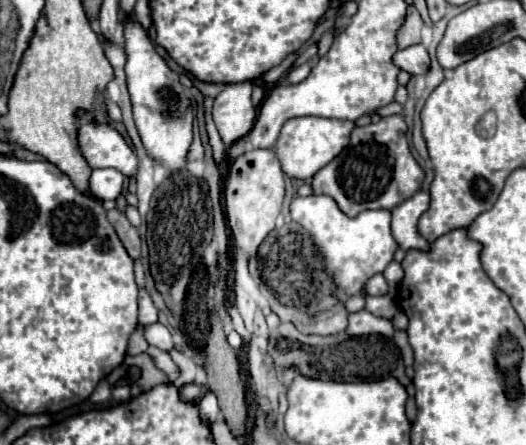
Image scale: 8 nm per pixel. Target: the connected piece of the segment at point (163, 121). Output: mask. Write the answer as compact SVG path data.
M125 20L125 52L127 52L127 84L129 84L129 94L131 94L131 104L133 104L133 118L139 130L139 136L143 140L143 146L147 150L147 156L157 160L163 168L169 172L183 172L187 166L187 152L193 142L193 110L189 110L189 98L185 94L185 88L179 82L179 76L167 66L167 62L155 52L147 32L133 20Z

